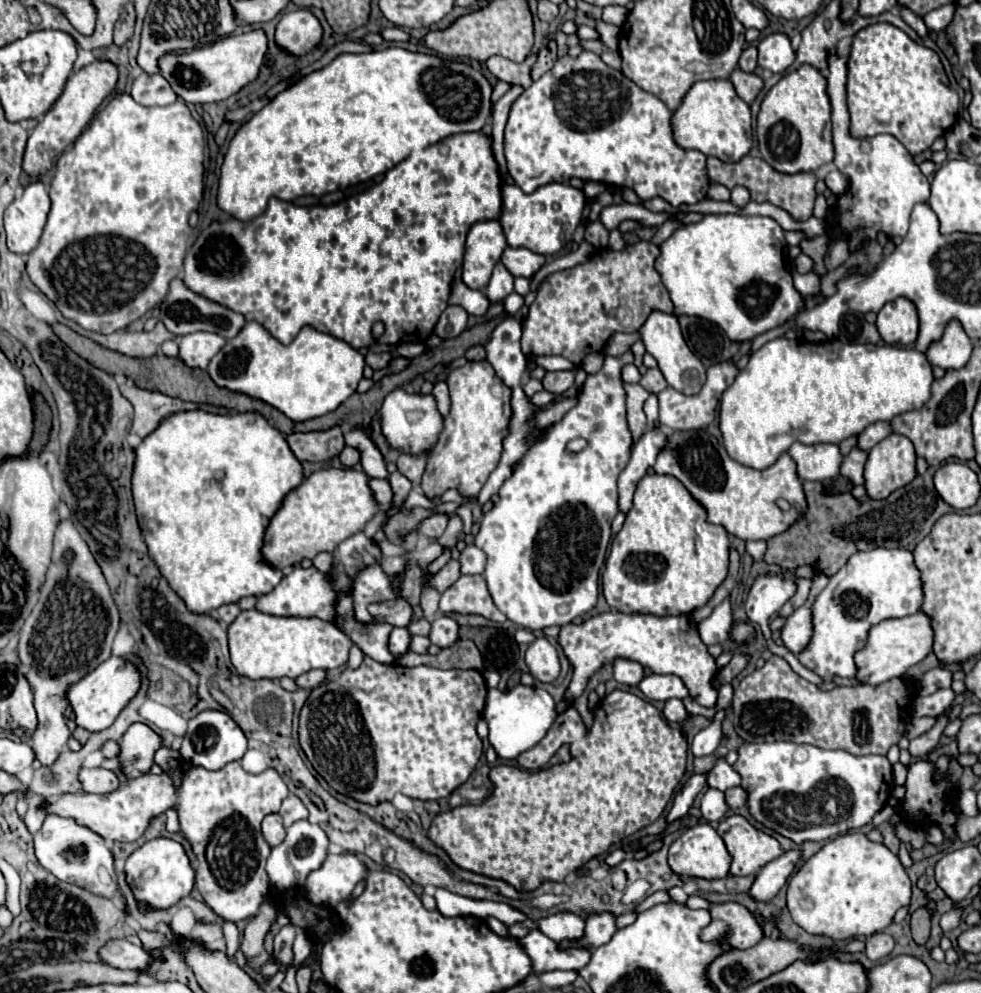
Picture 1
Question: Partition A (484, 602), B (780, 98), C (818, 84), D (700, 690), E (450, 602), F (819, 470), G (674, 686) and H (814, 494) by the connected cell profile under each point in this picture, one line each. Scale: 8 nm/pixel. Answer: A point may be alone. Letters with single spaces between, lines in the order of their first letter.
A E
B C
D
F
G
H

